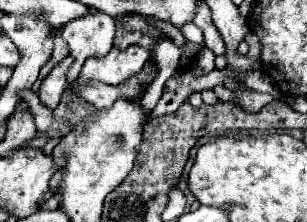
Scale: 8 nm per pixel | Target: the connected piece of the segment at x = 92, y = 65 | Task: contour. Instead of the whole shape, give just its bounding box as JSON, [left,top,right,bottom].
[78,45,150,85]

